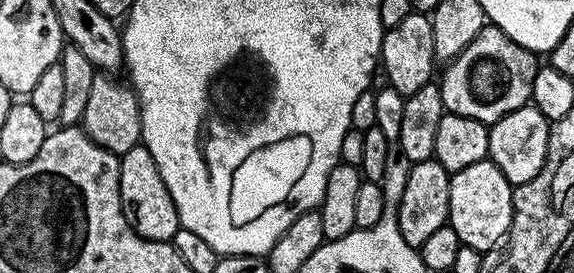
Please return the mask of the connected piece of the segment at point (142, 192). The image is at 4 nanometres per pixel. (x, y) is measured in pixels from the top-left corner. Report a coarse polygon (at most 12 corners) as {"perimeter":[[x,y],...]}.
{"perimeter":[[143,143],[120,157],[120,201],[142,238],[182,227]]}

